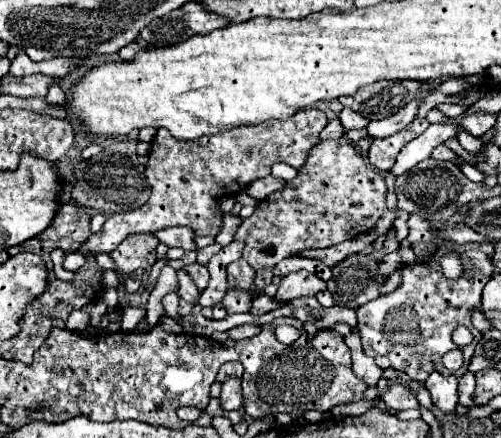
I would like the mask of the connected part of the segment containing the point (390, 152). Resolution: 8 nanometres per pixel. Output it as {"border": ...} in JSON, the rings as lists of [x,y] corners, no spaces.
{"border":[[[415,119],[411,121],[405,129],[401,129],[399,133],[385,137],[385,139],[373,139],[371,147],[369,147],[369,163],[377,169],[377,171],[389,171],[395,163],[397,153],[415,137],[419,137],[425,129],[429,127],[427,119]]]}

